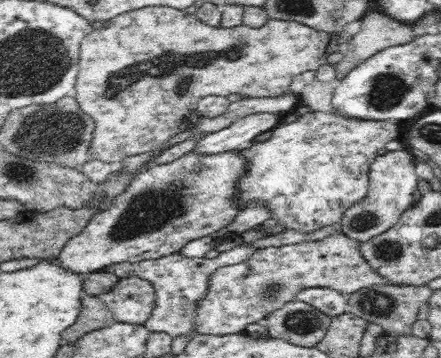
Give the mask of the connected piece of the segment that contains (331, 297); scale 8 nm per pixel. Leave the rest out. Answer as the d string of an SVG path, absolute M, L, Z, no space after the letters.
M329 288L303 289L297 293L297 298L332 318L349 311L346 295Z

